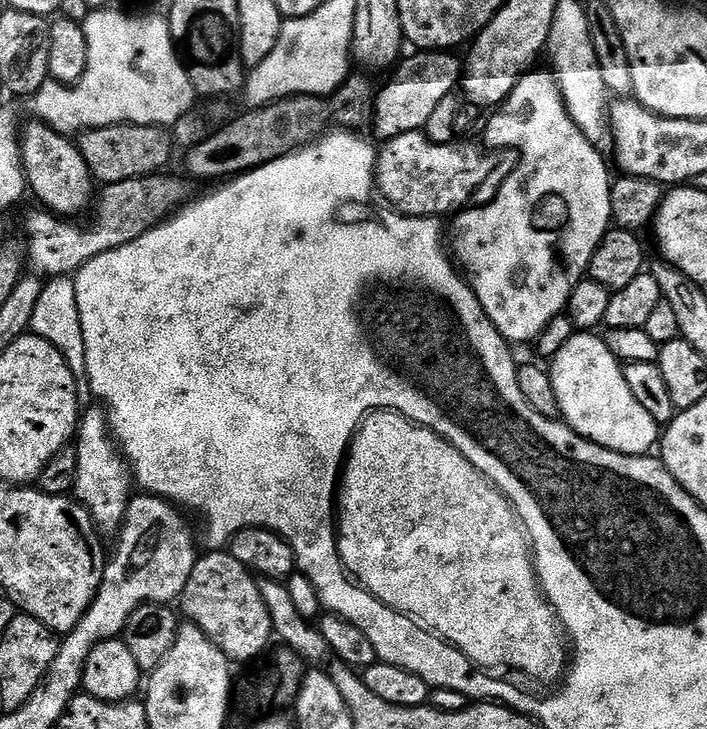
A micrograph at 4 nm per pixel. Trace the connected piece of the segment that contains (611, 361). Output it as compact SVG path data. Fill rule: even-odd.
M577 331L551 357L550 364L562 420L572 431L627 456L646 456L657 447L661 425L632 393L621 361L610 350L607 339L599 340L591 331Z

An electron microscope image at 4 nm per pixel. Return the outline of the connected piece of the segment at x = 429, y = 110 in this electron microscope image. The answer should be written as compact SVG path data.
M420 50L414 53L411 53L412 56L407 56L404 59L399 61L399 64L395 67L394 72L396 72L396 80L392 81L390 84L383 86L377 91L376 103L373 105L373 119L372 119L372 127L374 126L374 130L377 136L381 141L392 140L394 137L401 136L403 133L408 132L417 132L425 129L430 122L430 116L434 114L434 110L438 110L438 106L441 105L442 101L445 100L450 95L453 95L457 91L458 85L462 80L462 60L456 57L457 53L452 50Z

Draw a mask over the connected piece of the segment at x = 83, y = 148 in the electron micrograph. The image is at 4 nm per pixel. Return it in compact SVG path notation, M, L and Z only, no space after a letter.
M117 124L85 131L79 137L78 147L93 179L103 185L113 184L163 171L172 150L172 140L168 133L165 127Z

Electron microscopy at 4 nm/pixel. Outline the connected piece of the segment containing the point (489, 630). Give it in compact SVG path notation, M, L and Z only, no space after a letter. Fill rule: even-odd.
M372 404L372 408L364 408L364 416L354 418L354 435L352 445L348 447L347 460L354 466L354 480L350 478L348 490L346 490L346 544L337 541L337 548L340 551L340 561L350 578L350 583L358 590L365 591L370 594L371 598L376 599L382 606L388 607L396 614L405 615L411 623L416 624L416 628L434 635L434 638L441 639L447 648L453 648L457 655L464 656L468 664L480 675L487 675L488 679L499 677L501 675L500 668L508 668L506 679L508 685L512 687L512 692L520 692L520 696L532 696L532 700L544 700L544 704L548 704L548 700L556 700L556 696L560 696L560 692L564 692L564 688L568 688L568 680L572 680L572 668L576 668L576 632L572 632L572 624L568 624L568 620L564 620L564 612L560 612L560 604L556 604L556 600L552 600L552 592L548 592L548 584L544 584L544 572L540 572L540 548L536 548L536 536L532 536L532 524L528 524L528 520L524 520L524 512L520 512L520 504L516 504L516 500L512 500L512 492L508 492L508 488L504 488L504 484L500 484L500 480L496 480L496 475L490 474L485 476L470 463L466 458L466 454L462 454L458 446L454 446L454 442L446 440L443 436L420 423L420 419L412 416L412 412L404 412L404 408L396 408L396 404ZM414 418L415 426L410 426Z

